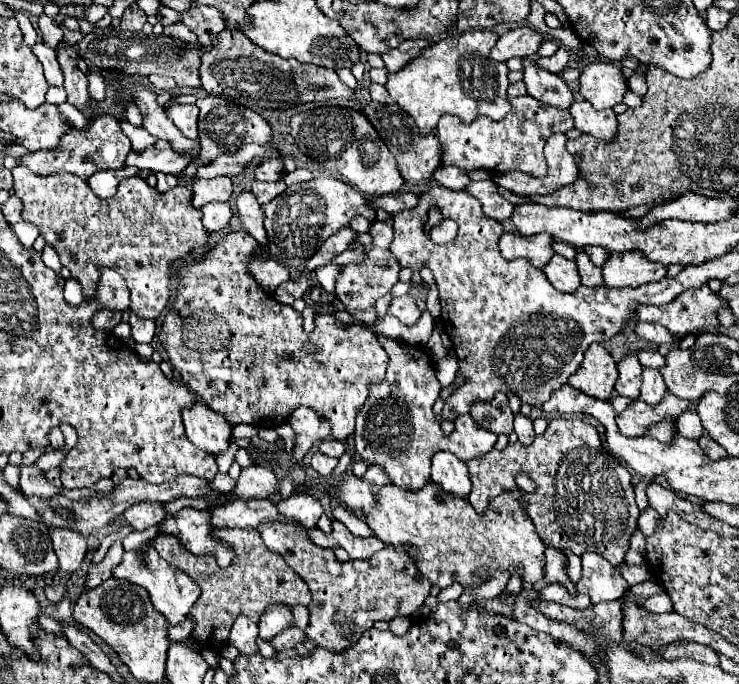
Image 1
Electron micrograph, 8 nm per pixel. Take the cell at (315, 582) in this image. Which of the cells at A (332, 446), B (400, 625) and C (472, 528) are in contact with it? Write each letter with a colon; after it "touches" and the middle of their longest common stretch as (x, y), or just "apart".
A: apart
B: touches (397, 616)
C: touches (418, 568)

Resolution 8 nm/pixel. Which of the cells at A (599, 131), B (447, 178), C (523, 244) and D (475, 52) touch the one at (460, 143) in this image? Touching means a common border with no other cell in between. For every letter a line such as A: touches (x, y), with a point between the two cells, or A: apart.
A: touches (572, 117)
B: touches (454, 166)
C: apart
D: touches (477, 116)

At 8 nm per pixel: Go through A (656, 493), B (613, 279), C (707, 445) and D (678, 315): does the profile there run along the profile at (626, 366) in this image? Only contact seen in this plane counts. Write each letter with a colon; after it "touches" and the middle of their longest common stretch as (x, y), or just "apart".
A: apart
B: apart
C: apart
D: apart

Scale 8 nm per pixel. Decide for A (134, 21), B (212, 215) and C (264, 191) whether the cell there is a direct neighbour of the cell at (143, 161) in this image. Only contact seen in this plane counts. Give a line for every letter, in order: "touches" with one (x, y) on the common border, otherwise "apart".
A: apart
B: apart
C: apart

